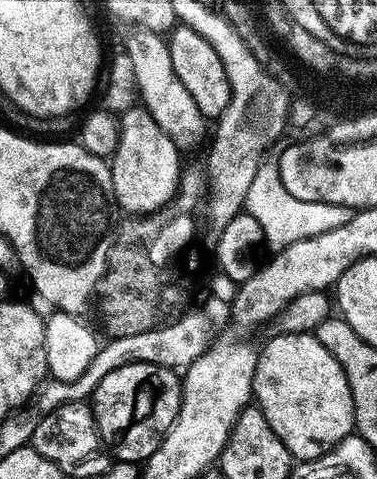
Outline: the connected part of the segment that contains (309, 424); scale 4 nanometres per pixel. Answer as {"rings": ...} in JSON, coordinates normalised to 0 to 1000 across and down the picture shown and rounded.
{"rings":[[[830,695],[719,697],[684,733],[671,839],[700,862],[721,904],[753,921],[782,960],[844,958],[889,939],[944,891],[944,860],[912,770]]]}

